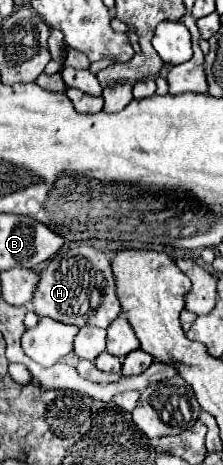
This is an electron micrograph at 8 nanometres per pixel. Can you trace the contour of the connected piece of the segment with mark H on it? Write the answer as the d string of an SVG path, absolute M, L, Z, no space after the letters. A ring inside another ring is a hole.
M73 246L57 252L41 272L33 296L33 310L37 316L49 316L65 324L109 328L109 324L119 316L121 306L117 302L115 276L107 254L93 246Z

